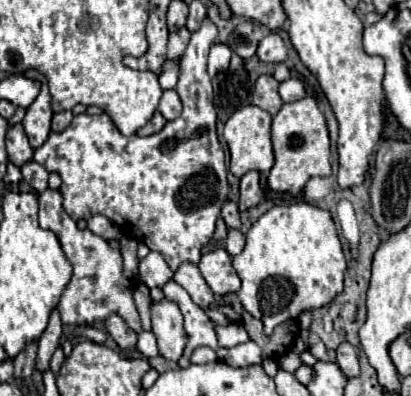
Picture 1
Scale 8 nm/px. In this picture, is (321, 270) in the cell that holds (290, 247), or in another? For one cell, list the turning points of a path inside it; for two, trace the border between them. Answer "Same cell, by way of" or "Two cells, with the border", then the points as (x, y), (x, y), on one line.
Same cell, by way of (315, 272)

